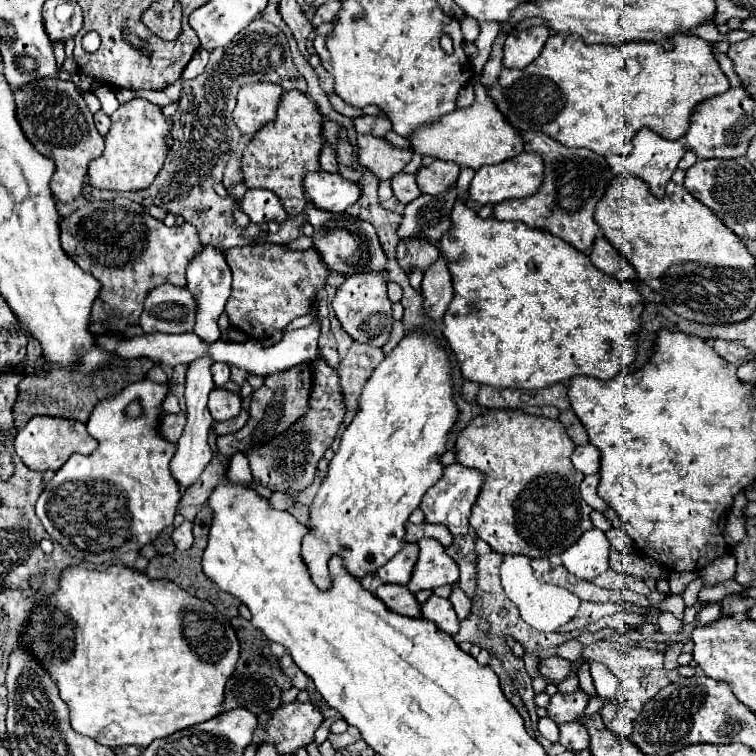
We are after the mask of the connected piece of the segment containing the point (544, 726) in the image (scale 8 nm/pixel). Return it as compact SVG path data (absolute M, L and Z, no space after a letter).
M541 718L539 720L539 732L549 740L549 742L557 742L559 740L559 728L551 718Z

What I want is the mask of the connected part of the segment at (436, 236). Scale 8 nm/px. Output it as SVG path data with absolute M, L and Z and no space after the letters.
M455 188L445 194L429 196L423 194L405 206L403 220L399 224L399 240L419 238L425 242L439 242L441 236L451 228L451 212L455 204Z

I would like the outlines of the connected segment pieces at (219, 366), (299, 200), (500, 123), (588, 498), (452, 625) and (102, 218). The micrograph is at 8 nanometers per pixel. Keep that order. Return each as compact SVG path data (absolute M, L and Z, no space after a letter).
M215 362L211 366L211 372L213 372L213 382L215 386L223 386L227 380L229 380L229 366L223 364L223 362Z
M299 90L285 92L279 102L275 120L271 120L271 124L265 124L259 132L255 132L253 140L243 150L241 158L243 184L247 188L263 188L277 194L287 216L299 216L305 210L307 200L301 182L307 172L319 170L319 152L323 146L321 122L323 116L303 92Z
M475 80L472 85L475 88L475 102L469 108L457 108L455 112L443 116L443 120L435 120L435 124L427 124L427 128L419 128L415 136L409 136L411 152L455 162L473 170L485 164L505 162L523 152L523 140L519 132L503 118L503 114L499 114L493 100L485 92L485 86Z
M595 474L595 476L585 476L585 480L581 482L581 496L583 496L583 500L585 500L593 510L605 512L607 502L605 502L603 498L599 498L599 494L597 494L597 484L599 484L599 474Z
M431 594L429 600L423 604L421 612L423 612L423 618L435 622L441 632L447 632L447 634L451 634L451 636L457 634L457 630L459 630L459 620L457 620L455 610L453 610L453 606L451 606L449 600Z
M115 198L107 202L87 202L79 206L71 216L61 220L61 244L67 256L79 264L85 272L93 274L101 282L101 292L95 298L93 314L91 314L91 330L93 334L121 334L125 326L139 324L139 314L143 310L143 300L147 298L149 290L161 284L185 284L185 270L193 256L201 250L201 240L197 230L191 224L167 228L161 220L155 220L147 214L147 210L127 198Z

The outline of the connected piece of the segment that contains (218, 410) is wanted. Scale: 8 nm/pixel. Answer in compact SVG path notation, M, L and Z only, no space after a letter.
M215 388L209 394L209 412L213 420L231 420L241 410L241 398L237 392Z

